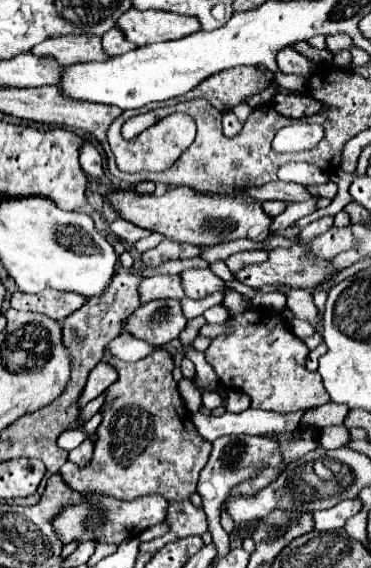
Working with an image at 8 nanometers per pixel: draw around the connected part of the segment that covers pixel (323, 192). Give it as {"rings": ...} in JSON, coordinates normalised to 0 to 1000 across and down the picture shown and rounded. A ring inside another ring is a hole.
{"rings":[[[884,319],[884,322],[873,322],[873,326],[830,326],[825,333],[830,333],[830,340],[846,343],[846,347],[900,350],[900,343],[906,343],[906,322],[895,322],[895,319]]]}

